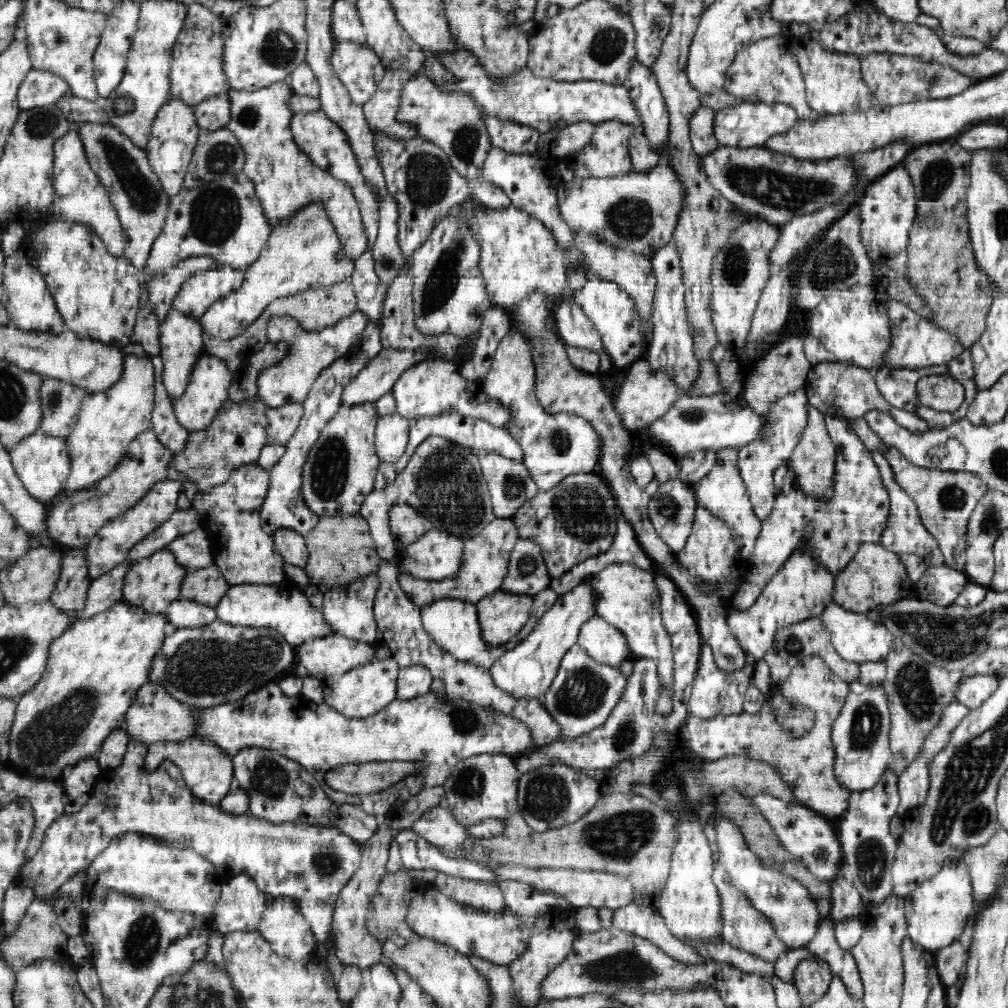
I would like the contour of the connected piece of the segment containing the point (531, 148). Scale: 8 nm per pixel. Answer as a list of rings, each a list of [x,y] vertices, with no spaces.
[[[488,114],[483,116],[483,121],[493,146],[506,149],[508,153],[538,155],[537,140],[541,135],[540,131]]]

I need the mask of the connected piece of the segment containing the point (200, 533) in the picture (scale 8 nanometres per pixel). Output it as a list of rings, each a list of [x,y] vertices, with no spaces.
[[[200,525],[164,547],[174,555],[175,562],[188,570],[214,565],[213,551],[207,540],[205,529]]]

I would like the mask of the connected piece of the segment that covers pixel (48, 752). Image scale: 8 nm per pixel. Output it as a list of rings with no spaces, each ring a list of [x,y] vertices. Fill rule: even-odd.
[[[116,603],[111,609],[95,614],[92,618],[73,622],[49,646],[48,658],[41,679],[30,692],[19,697],[15,719],[8,733],[8,762],[10,768],[34,778],[58,778],[66,766],[78,764],[101,749],[106,737],[116,729],[124,728],[125,712],[132,704],[138,689],[148,683],[148,668],[157,650],[166,638],[164,626],[166,613],[147,614],[143,608],[131,603]]]

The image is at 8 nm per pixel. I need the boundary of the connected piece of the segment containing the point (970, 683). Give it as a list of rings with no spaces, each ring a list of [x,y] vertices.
[[[976,674],[976,676],[959,677],[954,675],[956,680],[955,698],[964,703],[969,709],[978,708],[986,701],[986,698],[997,688],[997,679],[992,674]]]

